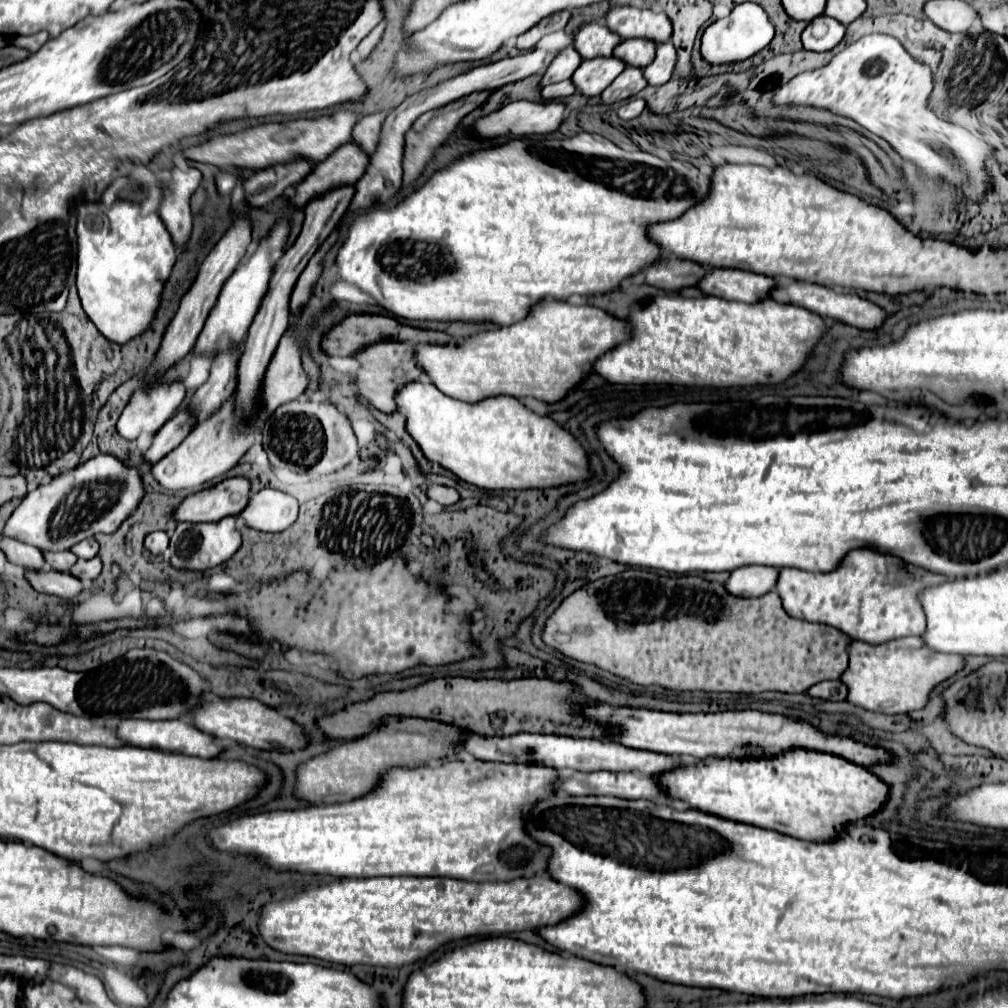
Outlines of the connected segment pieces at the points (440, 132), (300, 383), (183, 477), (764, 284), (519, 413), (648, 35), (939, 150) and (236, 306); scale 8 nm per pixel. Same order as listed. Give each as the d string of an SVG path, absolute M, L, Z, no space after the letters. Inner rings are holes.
M483 90L483 92L475 92L471 96L463 96L451 104L445 104L441 108L435 108L423 116L419 116L415 120L415 124L409 128L407 138L405 138L405 158L403 158L403 188L413 184L425 170L425 166L429 164L429 160L433 158L433 154L437 152L439 146L443 146L447 142L447 138L451 136L451 132L455 132L455 128L459 126L459 122L473 112L475 108L479 108L481 104L487 102L487 98L493 94L493 90Z
M289 326L285 336L279 340L279 348L275 350L275 356L271 358L271 366L267 368L267 372L263 376L263 408L267 408L267 416L263 416L263 424L275 412L277 406L291 402L295 398L301 398L305 394L305 390L309 386L309 376L301 366L301 352L303 352L303 346L301 346L299 338L295 336L293 326Z
M235 392L213 412L207 420L203 420L193 432L179 444L175 450L171 450L159 464L153 466L153 476L161 486L167 490L181 490L181 488L197 488L203 482L209 482L225 472L229 472L241 458L243 454L253 446L255 436L261 434L263 424L259 428L253 428L251 432L233 432L235 426Z
M715 268L699 284L699 288L709 296L719 296L725 300L743 300L749 304L755 304L755 300L769 298L767 292L771 292L771 288L775 286L775 278L735 268Z
M411 382L397 392L397 406L407 416L407 430L421 446L423 454L457 474L463 482L475 484L485 490L527 490L527 488L557 488L563 484L575 484L589 480L589 458L585 448L555 420L543 418L525 408L517 398L495 396L477 404L467 404L445 396L437 386Z
M635 6L613 8L607 14L607 26L623 40L645 38L659 44L671 38L671 20L663 12L655 14L651 10L639 10Z
M869 34L857 40L855 44L847 46L843 52L839 52L827 66L813 70L813 72L803 72L795 76L791 82L779 86L775 90L775 104L811 104L819 108L829 108L833 112L851 116L857 120L861 126L867 126L873 134L879 134L887 142L893 144L893 148L907 160L913 160L921 170L923 176L943 176L947 182L953 182L963 188L963 194L967 200L979 200L983 192L989 190L989 176L983 170L983 162L989 158L989 150L985 142L975 138L971 132L967 132L961 126L955 126L947 120L937 118L929 106L927 98L933 90L933 80L931 80L931 70L925 64L919 64L915 58L911 58L905 48L893 38L885 34Z
M281 220L279 224L275 224L273 232L261 240L257 252L247 260L247 264L239 266L231 276L229 280L225 282L219 298L217 298L217 306L211 310L207 322L205 322L205 328L201 330L199 338L197 338L197 344L195 344L195 352L199 354L217 354L219 352L219 338L221 334L229 334L229 342L231 344L239 344L243 338L247 338L247 330L259 310L259 304L267 292L267 286L269 286L269 278L271 278L271 272L273 272L273 266L275 266L275 260L271 258L273 252L283 252L283 246L285 246L285 240L287 240L287 234L289 234L289 224L285 220Z

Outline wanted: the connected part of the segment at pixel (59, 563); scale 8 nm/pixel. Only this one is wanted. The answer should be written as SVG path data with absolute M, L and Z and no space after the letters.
M43 552L43 558L49 568L59 570L59 572L69 572L69 568L77 562L77 556L67 552Z

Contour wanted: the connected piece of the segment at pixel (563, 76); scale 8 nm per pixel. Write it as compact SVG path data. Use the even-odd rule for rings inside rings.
M571 46L571 48L565 48L563 52L559 52L559 56L551 62L551 66L547 68L547 72L543 74L543 80L541 84L547 86L547 84L555 84L555 82L561 82L561 80L569 80L575 72L575 68L579 68L579 64L583 62L583 58L579 58L579 52Z

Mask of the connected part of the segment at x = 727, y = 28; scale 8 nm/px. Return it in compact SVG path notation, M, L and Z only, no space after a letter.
M753 2L739 4L729 18L715 20L709 24L701 38L701 56L709 64L727 64L727 62L739 62L755 56L759 50L763 50L773 40L773 24L767 18L767 12Z

